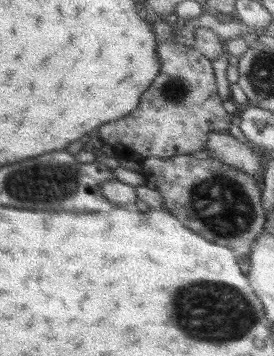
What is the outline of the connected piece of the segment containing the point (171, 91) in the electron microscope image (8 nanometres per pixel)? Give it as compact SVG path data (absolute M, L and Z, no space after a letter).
M167 36L157 47L161 63L151 86L143 94L134 112L122 119L103 123L100 138L112 147L122 147L138 153L138 161L146 158L171 158L205 149L210 132L234 131L234 119L229 116L216 90L211 60L197 49Z

